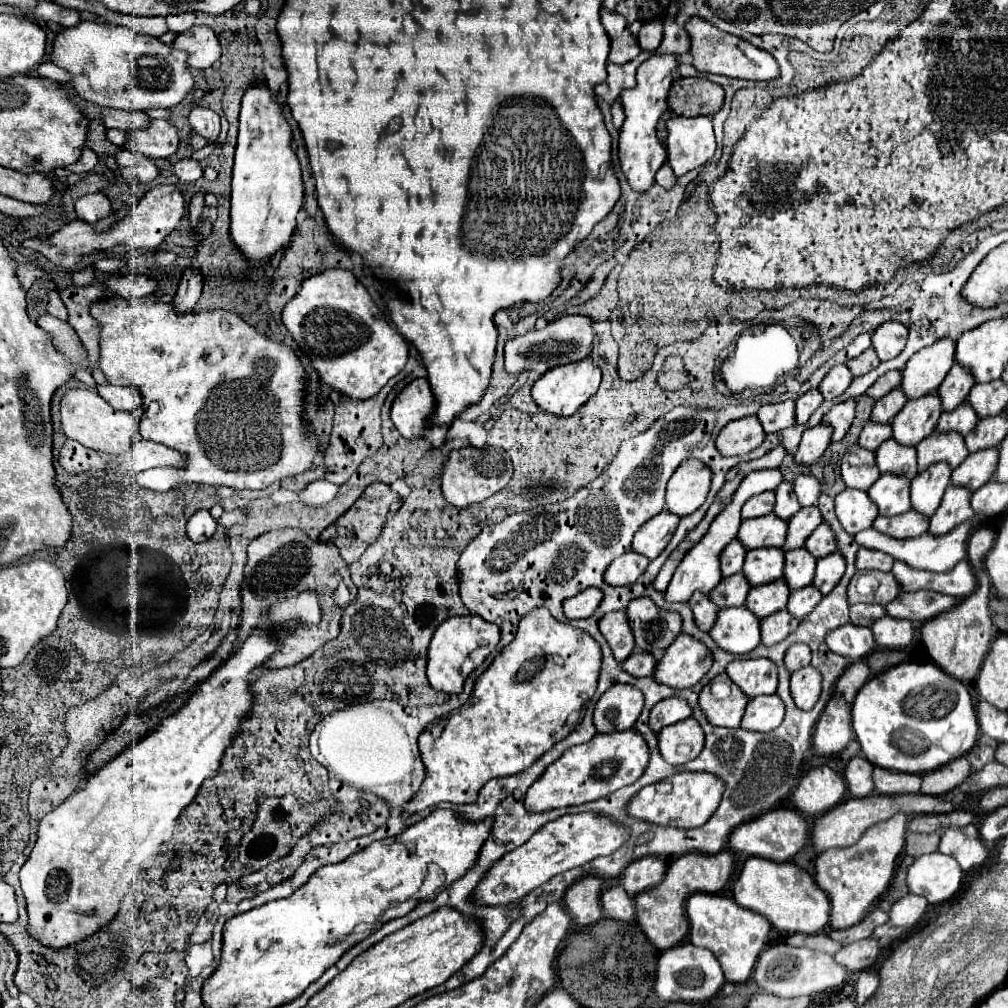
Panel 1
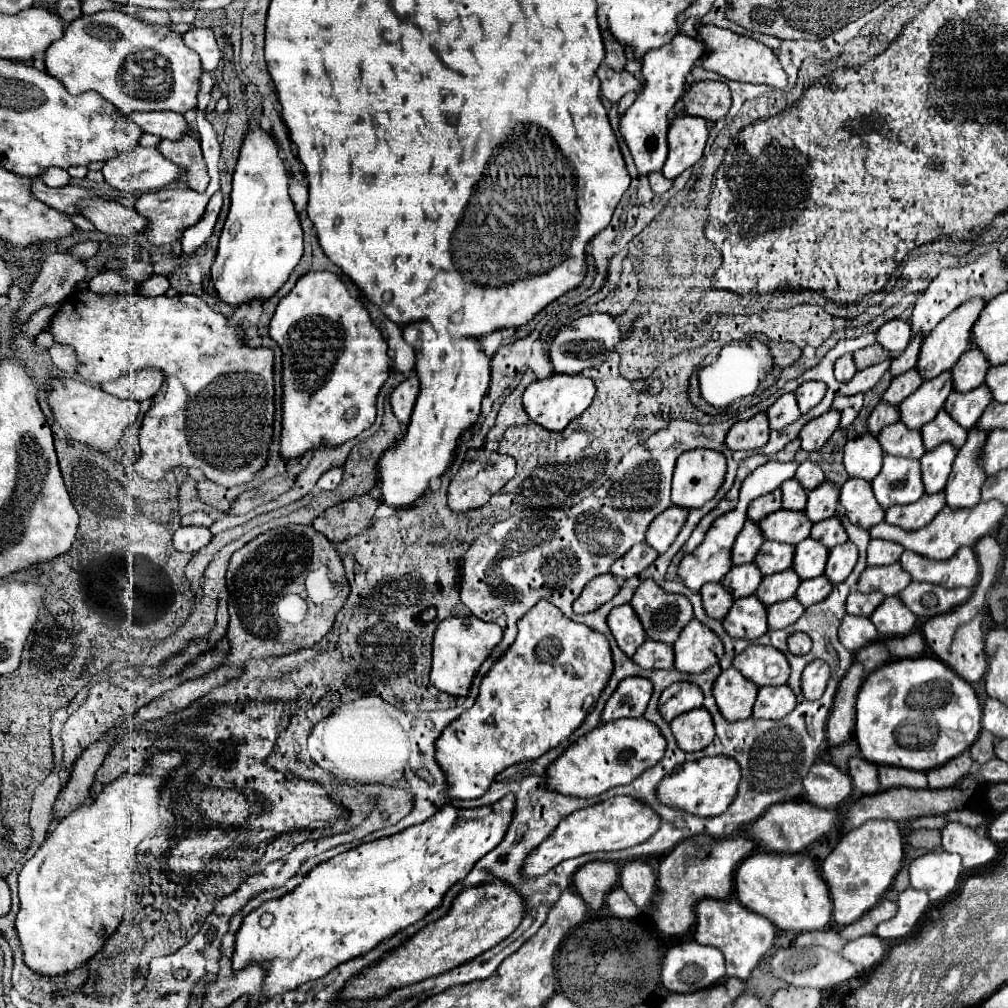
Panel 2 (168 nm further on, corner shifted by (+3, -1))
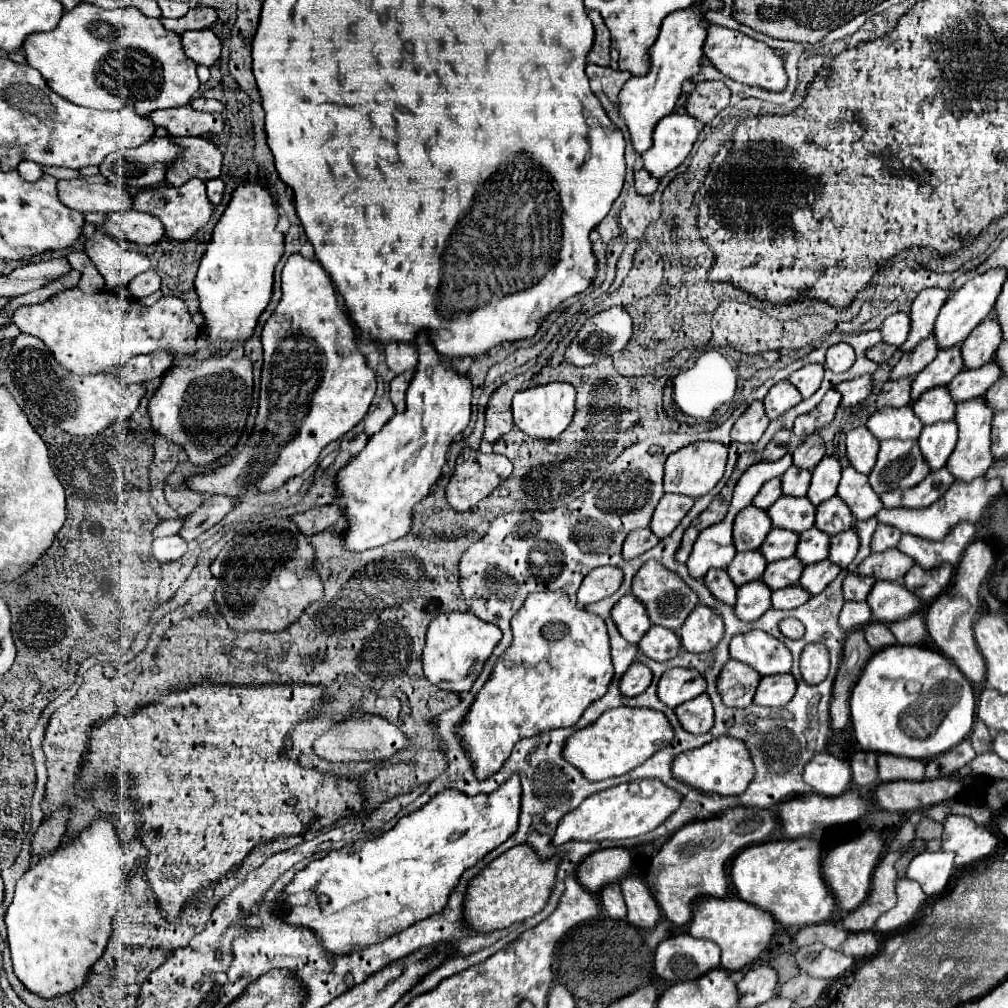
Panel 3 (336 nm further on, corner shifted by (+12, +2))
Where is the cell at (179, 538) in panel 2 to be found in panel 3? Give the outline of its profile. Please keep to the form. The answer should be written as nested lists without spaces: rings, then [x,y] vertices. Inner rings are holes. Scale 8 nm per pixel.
[[[178,534],[168,536],[168,538],[156,538],[154,544],[152,544],[152,556],[158,562],[178,560],[186,550],[188,550],[188,544]]]

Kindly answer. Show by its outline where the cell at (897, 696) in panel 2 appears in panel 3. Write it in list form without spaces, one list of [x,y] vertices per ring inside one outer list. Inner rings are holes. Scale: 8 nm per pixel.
[[[900,644],[870,658],[852,690],[850,706],[854,734],[864,750],[916,760],[934,758],[966,740],[976,714],[972,684],[952,660],[936,650]]]

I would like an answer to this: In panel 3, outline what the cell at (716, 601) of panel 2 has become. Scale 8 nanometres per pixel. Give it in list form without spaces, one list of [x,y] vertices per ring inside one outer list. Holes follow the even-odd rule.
[[[712,568],[712,570],[706,574],[706,584],[708,584],[708,588],[712,590],[712,594],[714,594],[718,600],[722,600],[722,602],[726,602],[726,604],[734,604],[734,600],[736,600],[736,590],[738,590],[738,588],[732,584],[726,568]]]

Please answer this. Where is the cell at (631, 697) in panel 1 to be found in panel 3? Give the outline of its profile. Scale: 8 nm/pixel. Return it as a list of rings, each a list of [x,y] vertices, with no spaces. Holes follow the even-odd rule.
[[[634,662],[626,674],[622,676],[622,682],[620,682],[620,690],[624,696],[638,696],[642,694],[652,682],[652,672],[648,666],[640,664],[640,662]]]

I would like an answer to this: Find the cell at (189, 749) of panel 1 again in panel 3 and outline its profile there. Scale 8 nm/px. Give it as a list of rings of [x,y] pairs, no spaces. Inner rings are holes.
[[[126,798],[121,803],[121,817],[114,815],[109,820],[111,822],[96,820],[76,840],[38,860],[36,866],[32,866],[16,884],[14,900],[6,912],[8,946],[12,952],[14,974],[32,994],[40,998],[56,998],[86,984],[90,968],[106,950],[106,942],[112,932],[112,918],[120,896],[126,890],[126,873],[138,869],[138,858],[148,854],[139,838],[139,814],[133,800]]]

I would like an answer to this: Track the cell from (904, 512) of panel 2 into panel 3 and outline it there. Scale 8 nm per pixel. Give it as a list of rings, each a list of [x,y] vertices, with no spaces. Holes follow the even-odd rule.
[[[944,466],[938,472],[930,472],[922,484],[916,484],[914,488],[904,488],[898,492],[884,492],[880,498],[884,502],[884,508],[926,508],[934,504],[954,482],[950,476],[950,470]]]

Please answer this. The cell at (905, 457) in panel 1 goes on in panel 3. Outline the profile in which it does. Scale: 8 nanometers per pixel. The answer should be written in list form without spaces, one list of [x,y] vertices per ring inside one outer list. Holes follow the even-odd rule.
[[[912,406],[876,410],[868,418],[866,426],[878,440],[886,440],[886,438],[900,438],[900,440],[918,438],[922,428],[924,428],[924,424],[918,420],[918,416],[914,416]]]

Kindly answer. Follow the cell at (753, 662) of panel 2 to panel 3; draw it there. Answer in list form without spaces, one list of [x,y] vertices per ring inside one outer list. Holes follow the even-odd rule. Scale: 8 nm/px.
[[[754,630],[748,634],[736,634],[730,642],[730,656],[752,666],[760,676],[790,672],[792,654],[774,636]]]

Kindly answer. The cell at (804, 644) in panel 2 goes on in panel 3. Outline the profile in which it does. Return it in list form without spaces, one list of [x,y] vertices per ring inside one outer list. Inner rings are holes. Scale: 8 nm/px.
[[[784,618],[780,622],[780,630],[786,638],[792,638],[792,640],[798,640],[804,636],[804,624],[796,618]]]

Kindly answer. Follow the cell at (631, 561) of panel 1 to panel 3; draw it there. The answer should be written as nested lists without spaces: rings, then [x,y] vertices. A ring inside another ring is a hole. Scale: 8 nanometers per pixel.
[[[638,528],[638,530],[632,530],[626,540],[624,540],[624,558],[630,560],[630,558],[636,558],[640,554],[644,554],[646,550],[654,548],[658,544],[658,536],[654,536],[654,532],[650,532],[650,528]]]

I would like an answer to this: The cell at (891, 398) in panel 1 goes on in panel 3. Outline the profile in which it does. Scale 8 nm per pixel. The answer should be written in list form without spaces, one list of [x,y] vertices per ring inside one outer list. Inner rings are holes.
[[[928,336],[918,344],[918,348],[912,348],[910,352],[904,352],[896,368],[892,370],[892,380],[898,380],[900,376],[916,376],[920,370],[924,370],[938,352],[938,344],[934,344],[934,336]]]

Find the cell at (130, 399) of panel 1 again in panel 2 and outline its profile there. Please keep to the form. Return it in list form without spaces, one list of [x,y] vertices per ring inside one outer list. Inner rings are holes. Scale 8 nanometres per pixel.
[[[141,369],[129,375],[123,375],[111,383],[103,383],[101,389],[119,397],[119,399],[135,399],[145,401],[151,399],[163,383],[163,373],[159,369]]]

